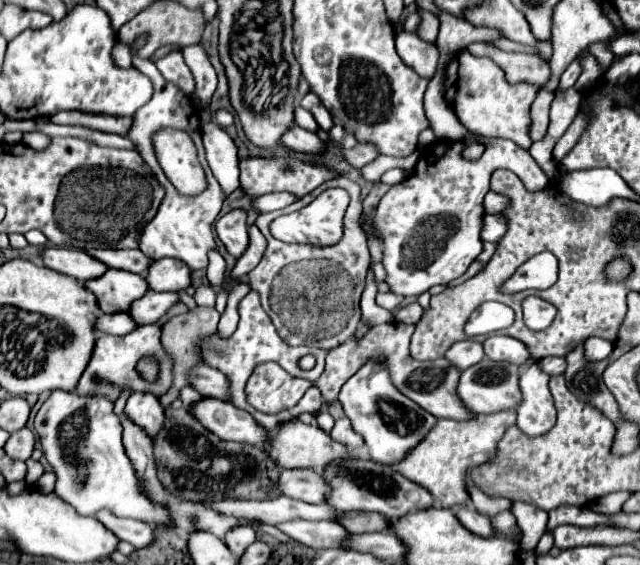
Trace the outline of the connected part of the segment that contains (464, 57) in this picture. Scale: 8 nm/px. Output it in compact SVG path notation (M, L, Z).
M467 49L455 53L455 57L445 65L445 101L453 107L459 123L473 133L483 137L507 137L529 149L529 107L537 95L537 85L517 83L511 85L505 81L501 67L497 67L487 57L475 57Z

